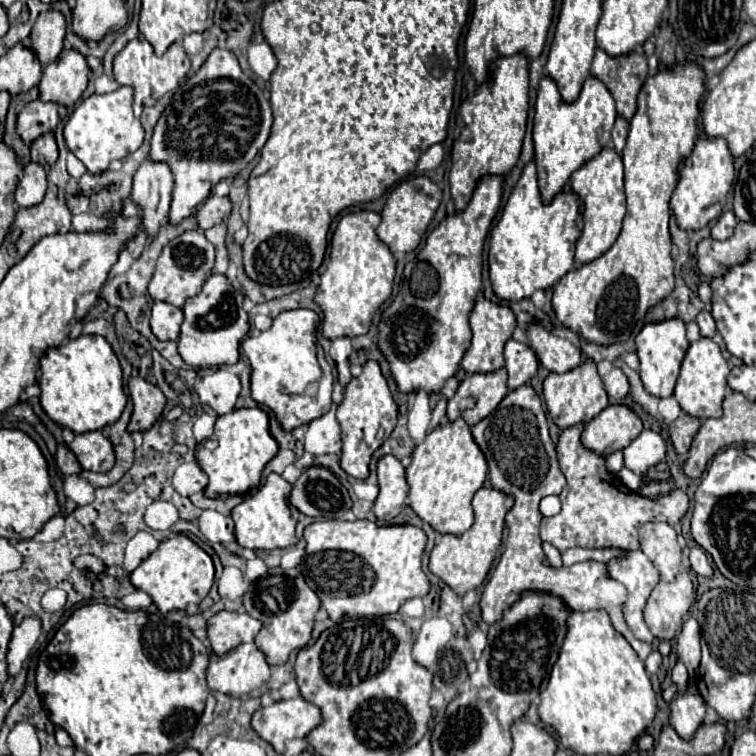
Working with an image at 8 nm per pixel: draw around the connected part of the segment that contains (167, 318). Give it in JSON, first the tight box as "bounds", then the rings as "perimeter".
{"bounds":[150,301,182,341],"perimeter":[[[156,301],[152,307],[152,317],[150,317],[150,327],[152,333],[160,341],[176,341],[180,335],[180,325],[182,325],[182,309]]]}

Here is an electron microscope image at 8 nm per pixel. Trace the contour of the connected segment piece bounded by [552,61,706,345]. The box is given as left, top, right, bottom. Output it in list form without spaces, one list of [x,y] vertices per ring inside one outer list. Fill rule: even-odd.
[[[684,61],[676,65],[676,73],[654,73],[652,77],[648,77],[638,93],[638,109],[630,121],[626,147],[622,151],[624,185],[626,185],[626,199],[628,199],[628,211],[624,217],[622,233],[604,255],[566,273],[554,285],[552,303],[554,303],[556,319],[564,327],[580,333],[584,339],[592,343],[606,345],[614,341],[626,341],[632,327],[646,313],[646,309],[658,303],[662,297],[666,297],[674,289],[674,275],[672,275],[674,261],[670,257],[672,237],[668,231],[670,195],[678,183],[678,173],[682,169],[682,163],[690,155],[696,141],[696,131],[698,131],[696,121],[700,115],[698,103],[704,91],[706,91],[704,69],[692,61]]]

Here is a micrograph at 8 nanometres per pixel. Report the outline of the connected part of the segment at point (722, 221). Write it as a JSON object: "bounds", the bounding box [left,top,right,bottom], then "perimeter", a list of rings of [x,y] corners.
{"bounds":[712,211,738,241],"perimeter":[[[732,211],[722,213],[722,215],[718,217],[718,221],[712,225],[712,239],[718,239],[718,241],[728,239],[728,237],[732,235],[732,231],[734,231],[736,223],[738,223],[738,219],[734,217],[734,213],[732,213]]]}

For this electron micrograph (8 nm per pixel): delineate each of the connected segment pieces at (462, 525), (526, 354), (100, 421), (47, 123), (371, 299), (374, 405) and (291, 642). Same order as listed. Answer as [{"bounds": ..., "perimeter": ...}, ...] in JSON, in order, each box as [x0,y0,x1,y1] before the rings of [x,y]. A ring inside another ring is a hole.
[{"bounds":[406,417,486,535],"perimeter":[[[458,417],[456,421],[442,423],[434,431],[430,431],[412,453],[412,461],[406,469],[406,479],[410,485],[410,507],[436,531],[460,535],[474,521],[470,501],[474,493],[484,485],[486,473],[486,457],[484,453],[480,453],[480,447],[476,445],[468,423],[462,417]]]},{"bounds":[504,339,538,391],"perimeter":[[[508,339],[504,347],[504,359],[506,359],[506,371],[508,371],[508,389],[514,391],[522,385],[526,385],[538,369],[538,359],[534,351],[520,341]]]},{"bounds":[40,335,126,433],"perimeter":[[[80,335],[64,347],[48,349],[40,359],[40,371],[40,405],[56,425],[68,427],[74,433],[88,433],[120,419],[126,405],[122,369],[104,337]]]},{"bounds":[16,99,58,145],"perimeter":[[[36,99],[20,111],[16,133],[26,145],[30,145],[36,137],[42,137],[44,133],[56,129],[56,125],[58,125],[58,105]]]},{"bounds":[316,211,396,339],"perimeter":[[[356,211],[346,213],[336,225],[336,231],[332,235],[330,261],[316,293],[316,301],[324,311],[322,335],[326,339],[336,339],[344,335],[356,337],[368,333],[374,313],[392,295],[396,261],[388,245],[384,245],[376,235],[378,223],[378,213]]]},{"bounds":[338,361,398,477],"perimeter":[[[366,361],[360,377],[354,377],[344,391],[344,401],[338,405],[338,423],[342,427],[342,457],[340,467],[356,477],[368,477],[368,463],[372,453],[390,437],[398,417],[398,405],[390,393],[390,387],[382,375],[378,361]]]},{"bounds":[244,569,320,665],"perimeter":[[[270,569],[268,575],[256,579],[244,593],[244,609],[254,619],[262,621],[262,629],[256,635],[256,645],[264,651],[268,665],[284,665],[294,649],[300,649],[310,641],[320,599],[306,585],[298,569]]]}]

